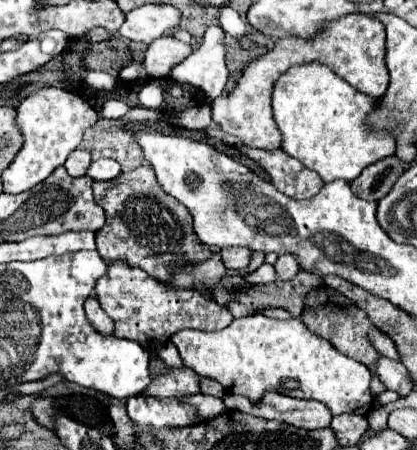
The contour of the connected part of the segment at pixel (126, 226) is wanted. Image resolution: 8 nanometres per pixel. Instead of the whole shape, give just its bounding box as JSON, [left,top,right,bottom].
[93,167,211,281]

